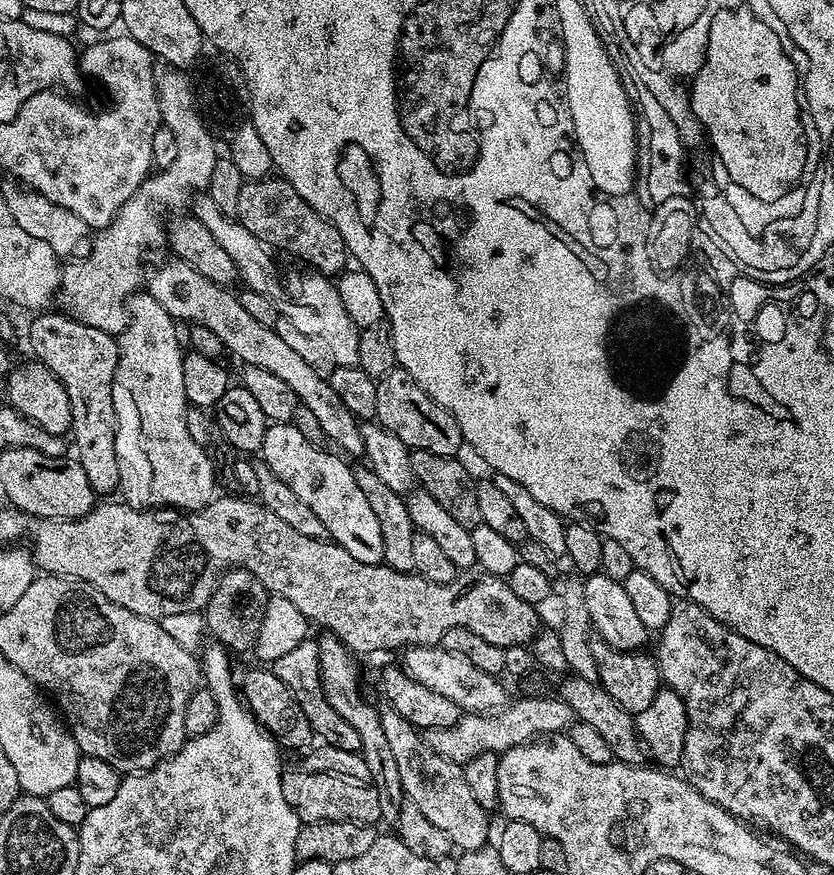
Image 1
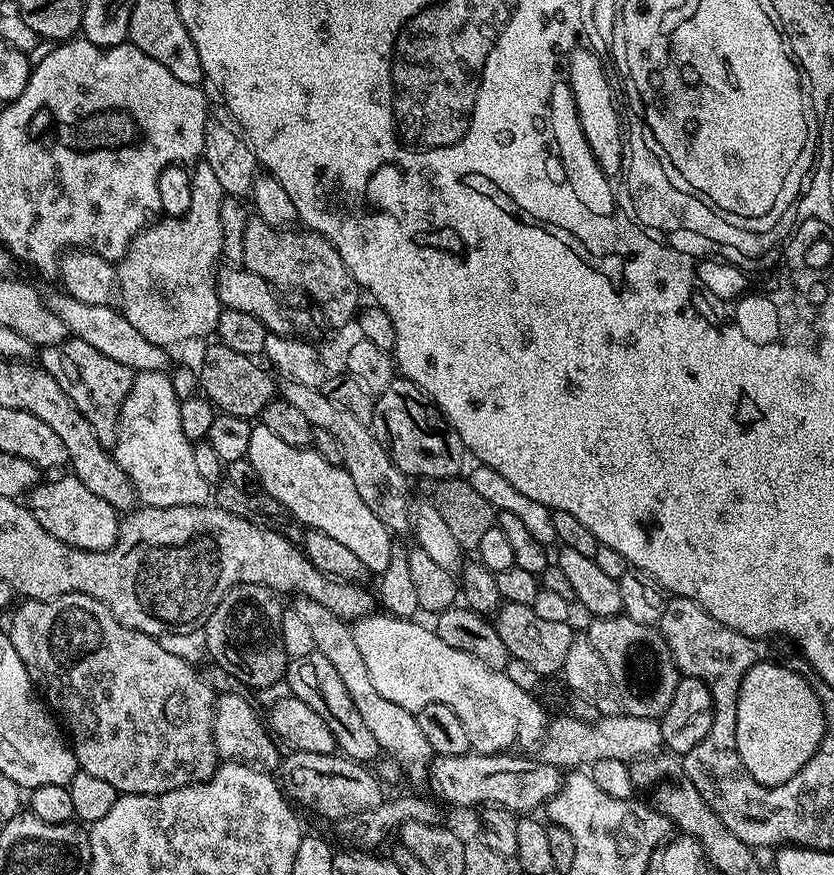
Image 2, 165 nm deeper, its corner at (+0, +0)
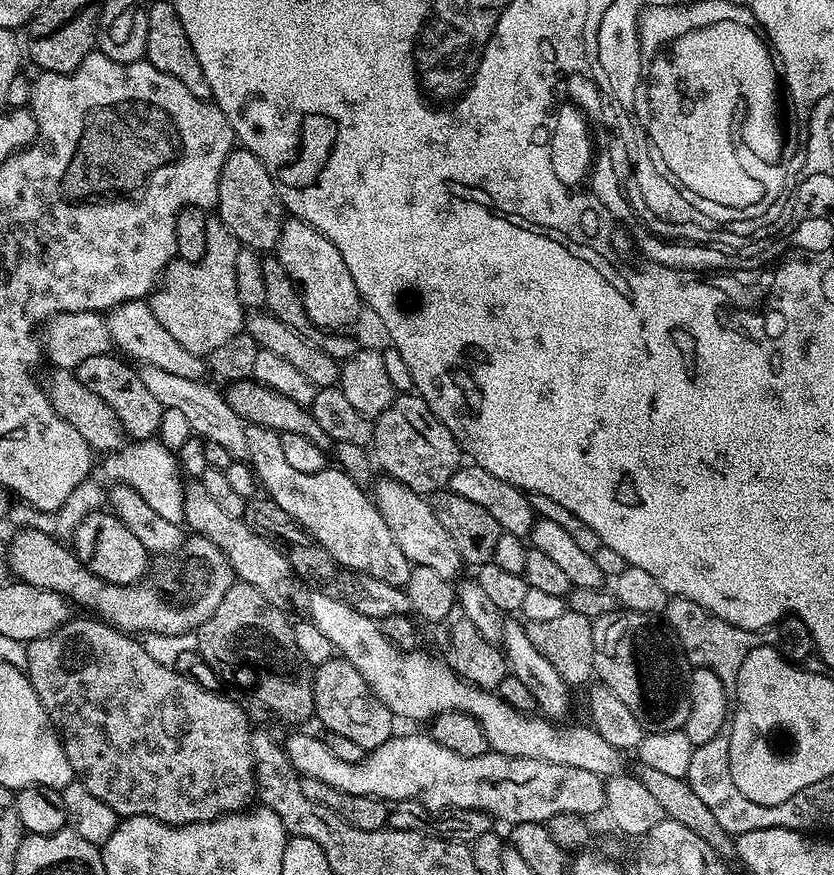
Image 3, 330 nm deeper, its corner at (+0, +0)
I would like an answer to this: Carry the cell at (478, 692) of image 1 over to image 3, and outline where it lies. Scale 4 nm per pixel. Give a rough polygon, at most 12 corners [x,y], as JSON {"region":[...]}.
{"region":[[309,592],[307,619],[393,717],[458,710],[489,749],[625,771],[591,726],[560,728],[461,680],[439,655],[397,648],[377,621]]}

